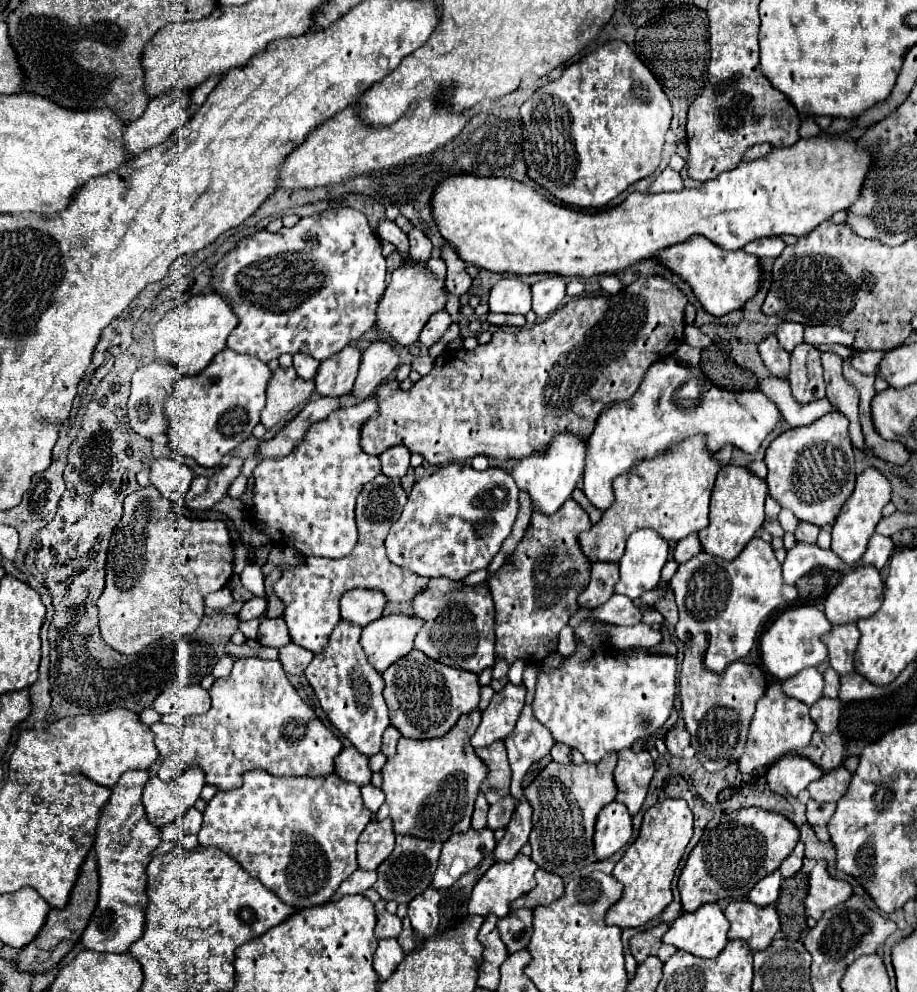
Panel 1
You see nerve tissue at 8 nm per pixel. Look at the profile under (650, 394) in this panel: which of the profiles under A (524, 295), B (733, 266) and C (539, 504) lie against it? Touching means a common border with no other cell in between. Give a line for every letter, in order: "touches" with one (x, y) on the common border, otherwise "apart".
A: apart
B: apart
C: touches (584, 458)

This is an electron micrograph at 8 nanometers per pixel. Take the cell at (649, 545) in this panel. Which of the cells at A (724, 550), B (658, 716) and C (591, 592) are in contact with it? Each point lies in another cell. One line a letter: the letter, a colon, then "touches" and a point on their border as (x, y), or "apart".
A: apart
B: touches (624, 595)
C: touches (618, 577)

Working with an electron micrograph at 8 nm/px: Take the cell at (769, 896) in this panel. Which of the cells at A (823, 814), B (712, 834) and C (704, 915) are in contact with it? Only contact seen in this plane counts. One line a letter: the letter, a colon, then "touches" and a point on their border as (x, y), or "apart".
A: apart
B: touches (760, 880)
C: apart

